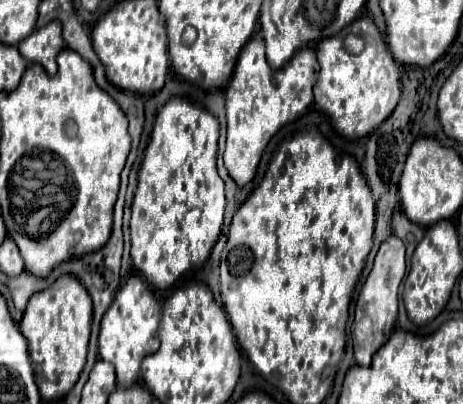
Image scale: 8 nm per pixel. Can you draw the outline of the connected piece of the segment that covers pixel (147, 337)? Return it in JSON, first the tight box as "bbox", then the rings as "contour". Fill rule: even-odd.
{"bbox":[97,275,161,387],"contour":[[[131,275],[125,281],[125,285],[117,291],[113,305],[107,309],[101,321],[97,341],[101,359],[115,365],[119,387],[129,387],[139,379],[139,367],[143,357],[153,353],[159,345],[159,321],[161,321],[161,305],[153,289],[139,275]]]}

